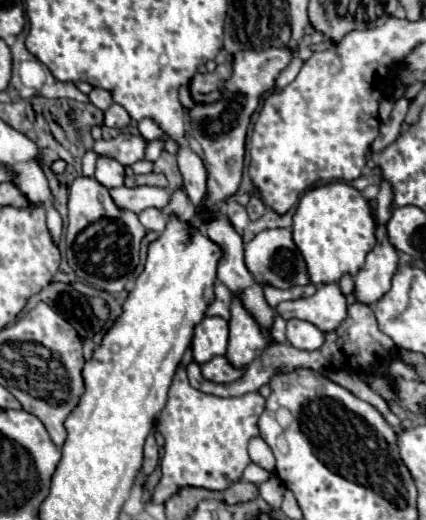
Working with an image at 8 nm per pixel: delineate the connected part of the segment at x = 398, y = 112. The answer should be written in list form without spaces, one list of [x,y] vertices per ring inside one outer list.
[[[404,98],[396,100],[390,118],[388,118],[386,122],[380,124],[380,134],[378,134],[378,138],[376,138],[376,140],[372,142],[372,146],[370,146],[372,156],[380,154],[386,146],[390,146],[390,144],[398,138],[398,134],[400,134],[400,126],[402,126],[404,116],[406,116],[406,110],[408,110],[408,104],[410,104],[410,102],[404,100]]]

